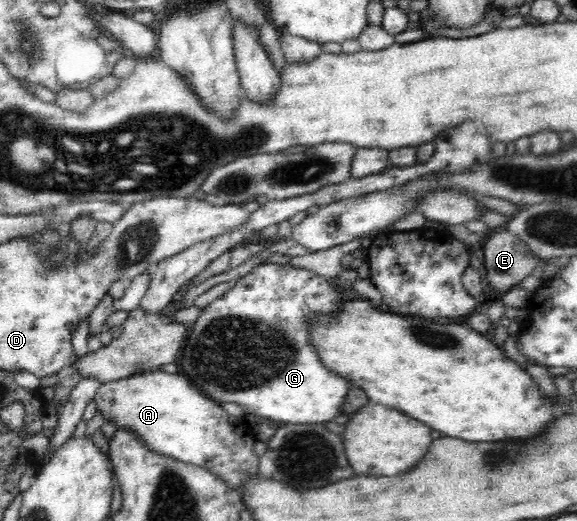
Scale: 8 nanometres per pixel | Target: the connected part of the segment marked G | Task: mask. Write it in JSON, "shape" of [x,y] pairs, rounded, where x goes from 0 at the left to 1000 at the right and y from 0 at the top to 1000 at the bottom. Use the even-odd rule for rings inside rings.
{"shape":[[[452,505],[437,520],[423,522],[407,549],[350,591],[307,693],[308,702],[314,699],[310,714],[334,729],[364,766],[380,774],[407,772],[442,798],[501,814],[574,810],[591,793],[591,775],[598,772],[608,733],[556,697],[549,670],[536,656],[530,618],[549,607],[584,607],[594,583],[588,559],[577,557],[567,536],[542,518]]]}

